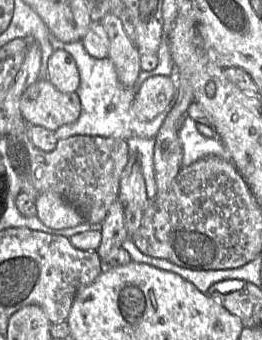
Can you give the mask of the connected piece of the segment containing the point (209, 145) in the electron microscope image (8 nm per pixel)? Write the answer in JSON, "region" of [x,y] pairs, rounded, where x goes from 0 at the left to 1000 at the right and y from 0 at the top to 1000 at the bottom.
{"region":[[[710,341],[683,382],[683,406],[698,432],[695,491],[714,491],[786,459],[828,459],[885,476],[885,465],[851,421],[824,403],[790,406],[760,391],[752,359]]]}

